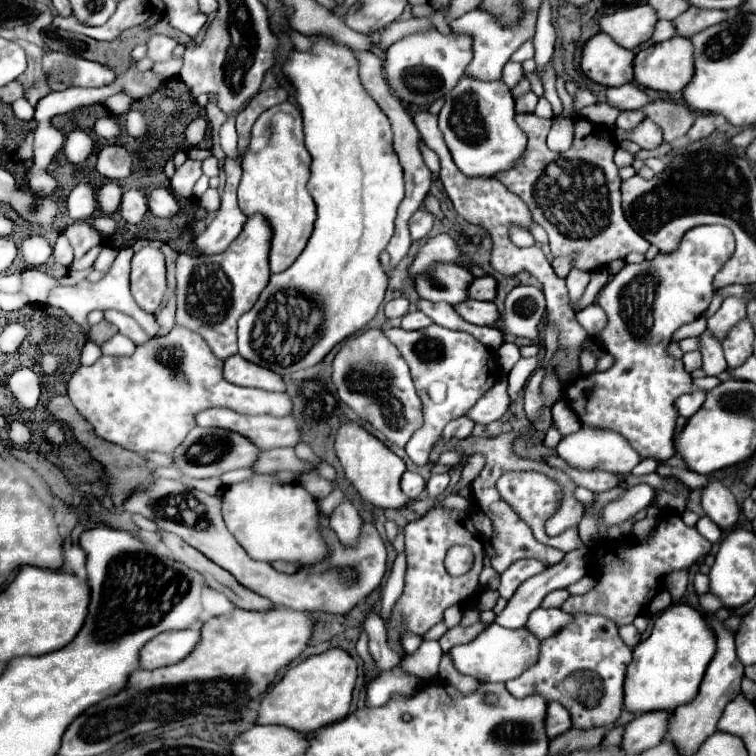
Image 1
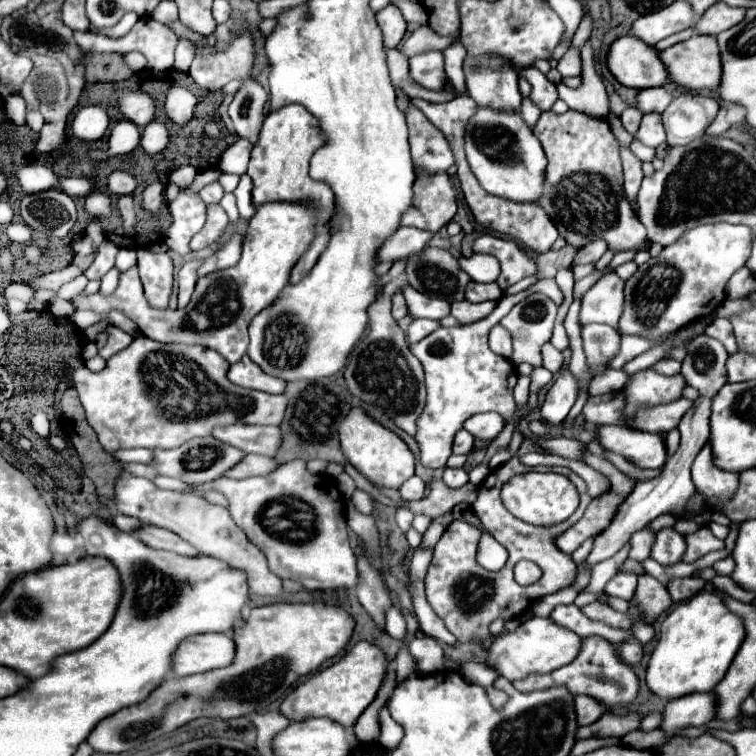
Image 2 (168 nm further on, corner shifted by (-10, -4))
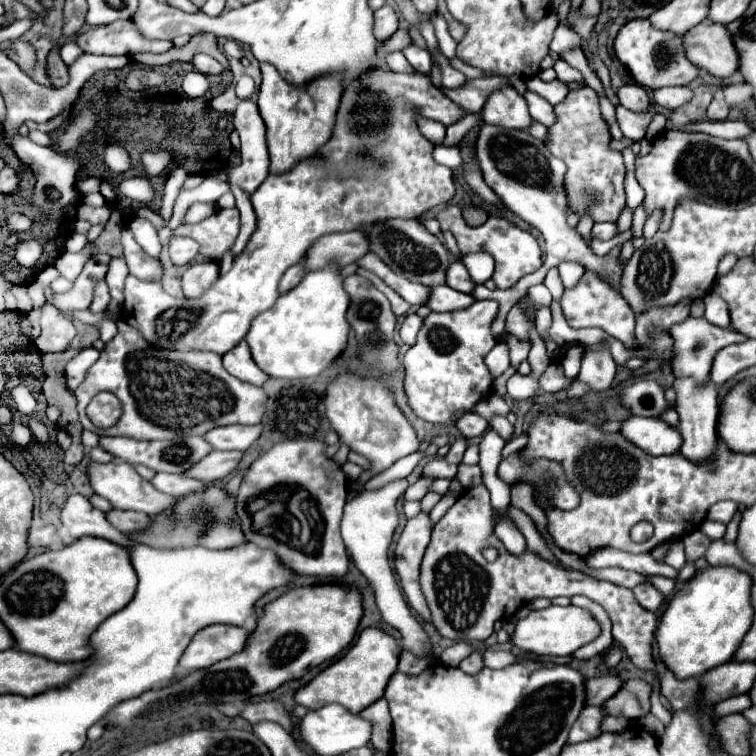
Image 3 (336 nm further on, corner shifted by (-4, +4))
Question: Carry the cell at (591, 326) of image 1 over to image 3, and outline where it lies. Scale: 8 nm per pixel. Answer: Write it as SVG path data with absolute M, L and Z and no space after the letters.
M608 345L600 351L586 351L582 357L582 367L576 377L576 381L582 381L588 385L592 393L608 391L612 385L612 379L616 375L616 363L610 355Z

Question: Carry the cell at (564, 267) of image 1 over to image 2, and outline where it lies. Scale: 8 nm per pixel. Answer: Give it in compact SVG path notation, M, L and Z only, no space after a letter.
M602 239L592 241L592 243L588 243L586 247L582 247L582 249L576 253L572 265L576 267L576 265L586 265L586 263L596 263L596 261L606 253L606 249L608 249L608 247L606 247L606 243L604 243Z

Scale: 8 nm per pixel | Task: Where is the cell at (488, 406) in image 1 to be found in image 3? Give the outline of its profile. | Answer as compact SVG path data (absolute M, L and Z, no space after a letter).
M466 413L462 419L456 421L456 427L458 427L458 431L460 431L464 437L470 439L470 437L480 437L480 435L484 435L486 429L488 429L488 421L482 419L482 417L476 415L476 413Z

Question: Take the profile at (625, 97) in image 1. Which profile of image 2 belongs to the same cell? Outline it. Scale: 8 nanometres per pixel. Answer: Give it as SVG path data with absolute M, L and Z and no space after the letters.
M648 87L648 89L640 89L636 95L636 105L642 113L662 113L670 101L672 101L672 93L668 87Z

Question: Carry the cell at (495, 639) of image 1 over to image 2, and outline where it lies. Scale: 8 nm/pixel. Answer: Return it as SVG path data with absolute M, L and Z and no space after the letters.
M532 617L522 625L518 625L518 629L500 633L492 641L484 663L496 669L500 677L508 681L520 681L532 673L550 673L562 665L568 665L578 655L580 641L582 639L576 633L554 625L550 619Z

